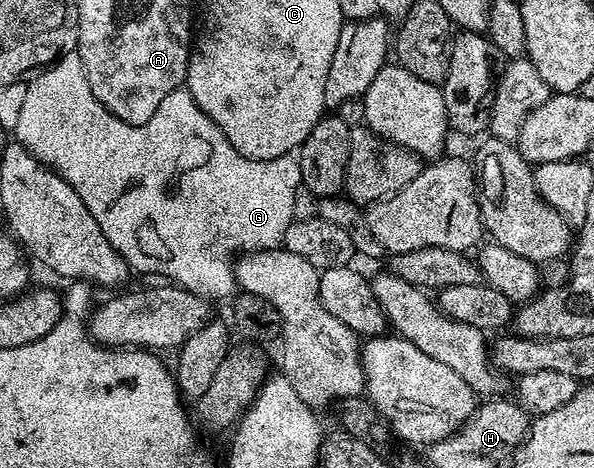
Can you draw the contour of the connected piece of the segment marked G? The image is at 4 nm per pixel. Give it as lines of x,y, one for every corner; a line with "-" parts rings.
76,50
65,52
56,63
34,74
28,83
29,88
26,89
25,96
21,99
21,108
17,111
16,142
26,147
40,163
44,163
52,171
57,172
59,177
63,177
63,181
67,181
67,185
71,185
71,189
75,189
75,193
79,193
79,197
83,197
83,205
87,205
91,217
95,217
99,229
103,229
103,237
111,241
113,248
125,258
126,263
134,272
146,271
149,275
162,275
165,278
162,280
187,289
196,295
202,295
210,301
225,298
228,300
238,290
235,257
254,251
272,251
282,246
287,229
295,218
293,210
297,207
297,191
302,190
301,170
293,155
284,155
274,159
243,157
243,153
239,153
235,145
227,141
219,125
215,125
215,121
211,121
211,117
207,117
207,113
203,113
199,105
195,105
189,91
181,87
169,93
167,97
163,97
163,105
159,105
159,109
155,109
155,113
145,123
123,121
109,112
91,93
91,85
87,81
81,57

